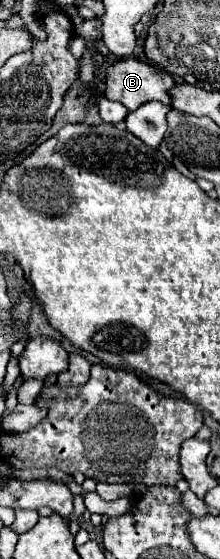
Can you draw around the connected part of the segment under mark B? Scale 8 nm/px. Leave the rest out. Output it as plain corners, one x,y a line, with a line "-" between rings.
123,59
117,61
107,69
107,87
105,87
105,97
111,101
123,103
129,111
135,111
139,105
147,101
161,101
165,105
171,105
171,95
169,91
175,87
175,77
161,71
161,67
153,63
145,63
139,59

